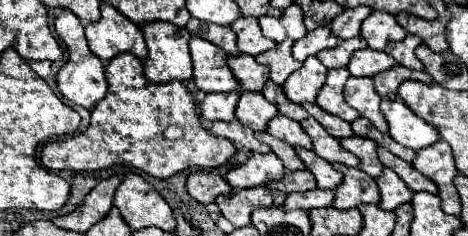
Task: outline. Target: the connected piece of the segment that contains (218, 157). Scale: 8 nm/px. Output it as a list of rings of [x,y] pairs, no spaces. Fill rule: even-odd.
[[[131,53],[115,55],[105,69],[105,77],[109,83],[109,93],[93,107],[91,125],[87,127],[87,131],[81,135],[75,135],[71,139],[65,139],[65,141],[47,143],[43,147],[41,163],[47,169],[51,169],[51,171],[63,171],[63,169],[99,171],[99,169],[107,169],[107,167],[113,167],[119,163],[127,163],[127,165],[133,165],[133,167],[145,171],[147,175],[167,179],[167,177],[171,177],[183,169],[191,169],[191,167],[211,169],[211,167],[227,165],[237,155],[237,149],[229,139],[215,137],[201,125],[197,105],[181,81],[171,81],[165,85],[149,83],[145,79],[141,61]]]

